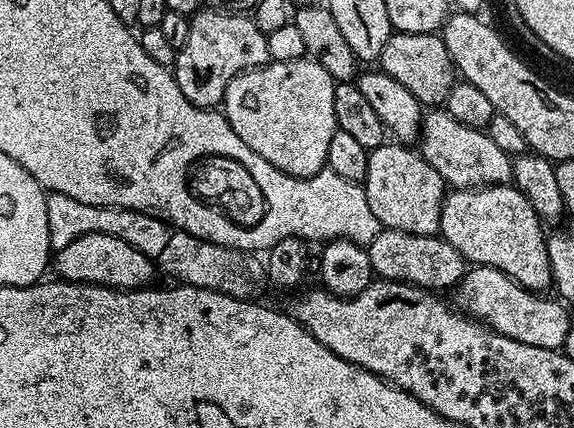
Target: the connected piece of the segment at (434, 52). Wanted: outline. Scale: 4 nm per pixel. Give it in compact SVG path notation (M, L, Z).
M393 32L382 51L378 65L386 75L398 79L398 83L402 83L402 87L406 87L406 91L417 97L424 107L443 106L458 80L456 67L446 51L443 36L434 33L414 35Z

